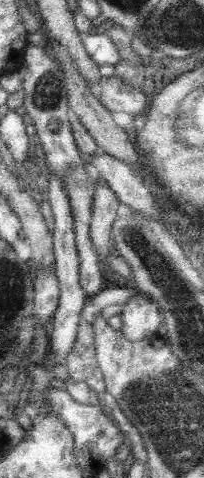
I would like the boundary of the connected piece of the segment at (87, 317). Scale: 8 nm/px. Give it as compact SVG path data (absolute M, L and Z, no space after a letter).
M123 283L107 287L92 296L90 301L84 303L82 310L80 310L80 319L81 321L86 321L91 324L92 321L94 321L94 317L96 317L102 309L110 305L123 305L134 294L131 286Z

